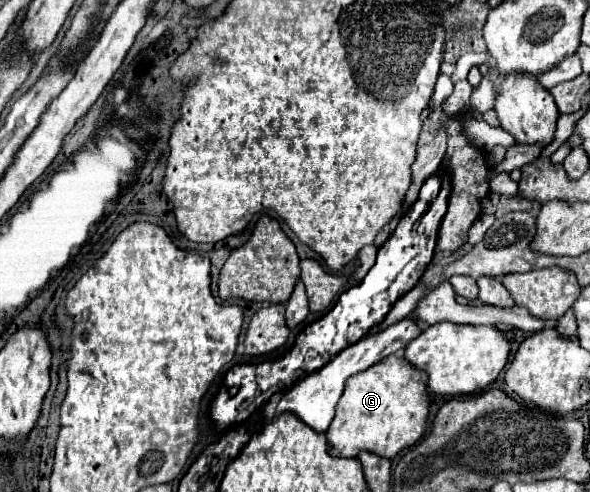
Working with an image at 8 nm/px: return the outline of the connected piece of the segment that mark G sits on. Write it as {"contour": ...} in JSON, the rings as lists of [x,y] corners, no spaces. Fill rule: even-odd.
{"contour":[[[401,355],[385,357],[347,381],[335,407],[335,417],[327,429],[331,453],[339,457],[357,457],[357,453],[365,449],[391,459],[425,435],[429,407],[431,393],[427,389],[427,373],[413,367]]]}

